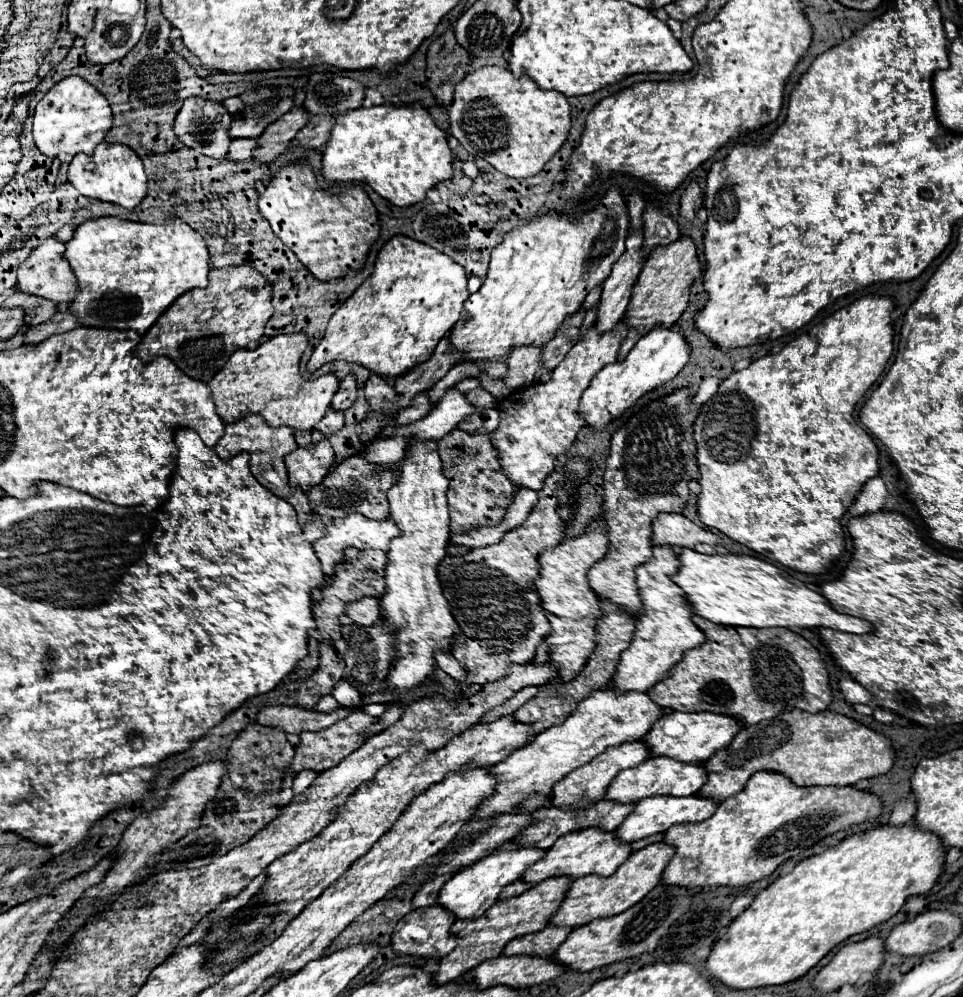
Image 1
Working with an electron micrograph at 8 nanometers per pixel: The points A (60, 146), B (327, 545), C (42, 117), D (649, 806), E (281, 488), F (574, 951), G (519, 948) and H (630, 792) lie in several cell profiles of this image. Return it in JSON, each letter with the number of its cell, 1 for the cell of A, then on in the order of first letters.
{"A":1,"B":2,"C":1,"D":3,"E":4,"F":5,"G":6,"H":7}

